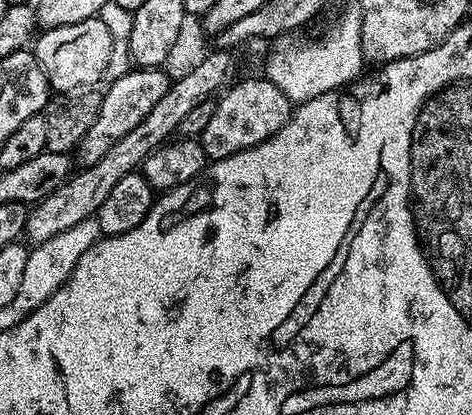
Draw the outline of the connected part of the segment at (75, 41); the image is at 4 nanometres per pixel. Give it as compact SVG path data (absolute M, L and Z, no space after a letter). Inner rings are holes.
M100 16L83 19L83 23L67 23L54 29L44 30L36 38L37 62L49 77L49 88L54 94L68 95L88 90L97 80L102 80L111 59L111 31ZM41 37L41 38L40 38ZM37 45L37 46L36 46Z

